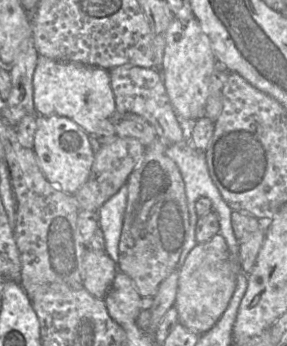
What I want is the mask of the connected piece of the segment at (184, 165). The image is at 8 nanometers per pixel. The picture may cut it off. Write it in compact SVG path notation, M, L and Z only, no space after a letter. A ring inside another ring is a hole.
M181 143L181 144L168 145L165 153L169 158L171 158L174 161L174 163L177 165L180 171L180 174L182 176L184 186L185 186L187 207L188 207L188 213L189 213L189 228L187 231L187 238L184 243L184 247L181 252L179 261L177 263L176 270L179 272L188 254L197 244L196 223L198 220L198 216L196 213L195 204L200 197L206 197L210 199L212 203L213 211L216 212L219 219L219 225L220 225L219 233L225 239L229 252L232 254L232 256L237 257L238 251L239 251L239 242L236 236L234 235L232 223L231 223L231 213L233 210L224 201L218 188L213 183L208 172L208 167L205 161L204 152L201 152L197 150L196 148L194 148L191 143Z

